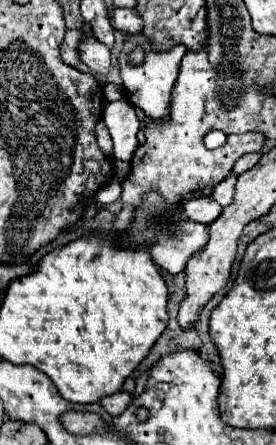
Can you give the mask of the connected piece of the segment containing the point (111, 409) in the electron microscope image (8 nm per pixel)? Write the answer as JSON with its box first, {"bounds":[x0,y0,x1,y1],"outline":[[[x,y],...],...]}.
{"bounds":[100,391,132,415],"outline":[[[118,391],[118,393],[110,395],[110,397],[104,397],[104,399],[100,401],[100,405],[106,409],[106,413],[110,413],[110,415],[120,415],[120,413],[128,407],[130,401],[132,401],[132,395],[130,395],[130,393]]]}

